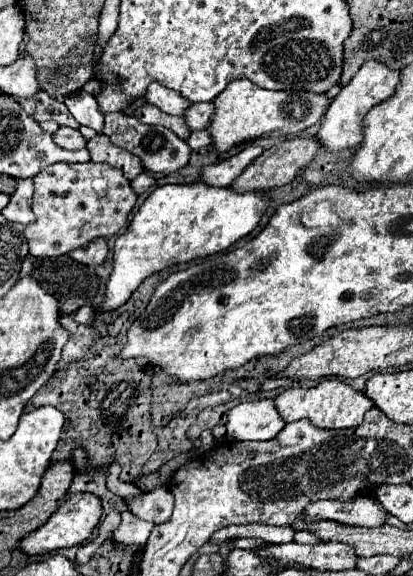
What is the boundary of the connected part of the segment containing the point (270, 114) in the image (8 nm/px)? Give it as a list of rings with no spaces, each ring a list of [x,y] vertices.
[[[234,80],[224,92],[214,98],[214,118],[206,128],[212,138],[216,154],[224,154],[236,144],[254,140],[260,136],[290,136],[314,126],[326,112],[330,100],[326,94],[300,94],[300,92],[276,92],[264,90],[250,80]]]

